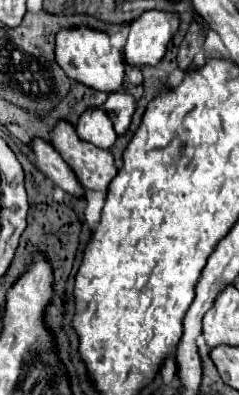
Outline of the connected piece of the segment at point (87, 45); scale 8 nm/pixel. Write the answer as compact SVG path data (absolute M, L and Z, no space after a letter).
M64 29L56 37L56 61L66 71L66 75L90 89L116 93L122 89L124 83L124 69L122 69L122 55L118 49L112 49L110 39L106 33L88 31L88 29Z

